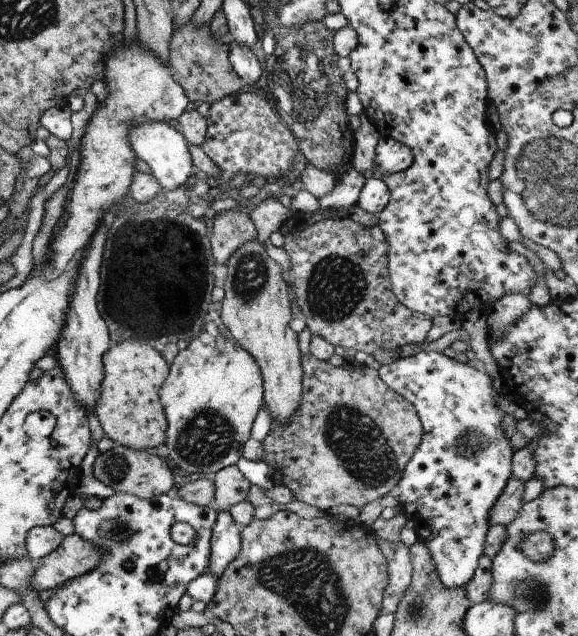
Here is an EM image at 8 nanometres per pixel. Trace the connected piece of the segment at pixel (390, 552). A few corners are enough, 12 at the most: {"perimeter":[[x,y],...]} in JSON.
{"perimeter":[[378,538],[390,575],[384,613],[396,613],[412,582],[412,555],[403,542]]}

